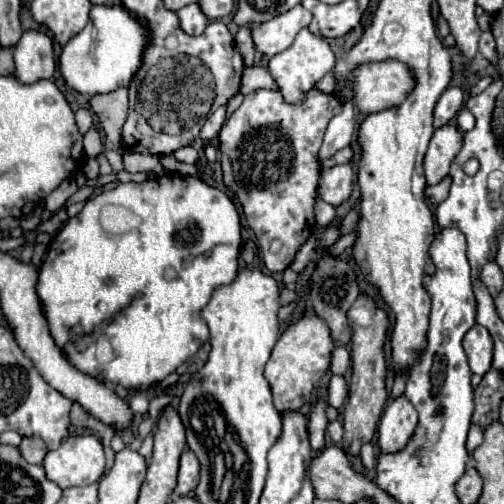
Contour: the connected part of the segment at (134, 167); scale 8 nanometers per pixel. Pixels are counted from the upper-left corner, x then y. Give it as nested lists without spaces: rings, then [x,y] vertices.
[[[127,152],[123,156],[123,162],[125,162],[127,172],[149,172],[149,170],[159,168],[159,156],[151,156],[151,154]]]

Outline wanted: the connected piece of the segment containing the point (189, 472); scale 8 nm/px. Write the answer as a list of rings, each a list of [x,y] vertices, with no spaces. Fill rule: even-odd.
[[[185,448],[183,456],[181,456],[179,478],[177,478],[177,488],[173,492],[173,498],[187,496],[189,492],[193,492],[193,488],[197,488],[197,476],[199,476],[199,460],[197,460],[197,456],[193,456],[193,452],[189,448]]]

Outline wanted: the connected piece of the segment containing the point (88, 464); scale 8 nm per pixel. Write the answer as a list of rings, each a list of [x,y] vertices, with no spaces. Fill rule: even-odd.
[[[93,434],[69,436],[57,450],[47,452],[43,468],[47,478],[61,488],[93,484],[105,470],[103,444]]]

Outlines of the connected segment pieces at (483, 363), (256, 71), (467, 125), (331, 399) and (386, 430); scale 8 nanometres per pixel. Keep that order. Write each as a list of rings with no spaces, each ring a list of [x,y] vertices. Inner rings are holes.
[[[475,324],[463,340],[465,354],[469,358],[469,366],[475,374],[483,376],[491,368],[493,360],[493,338],[489,336],[489,330],[481,324]]]
[[[263,66],[245,68],[243,78],[241,78],[241,94],[249,94],[249,92],[259,90],[259,88],[277,90],[277,84],[275,84],[273,76],[269,74],[269,70],[263,68]]]
[[[464,107],[458,114],[457,125],[463,131],[469,131],[473,129],[475,125],[475,118],[466,107]]]
[[[331,376],[329,378],[329,388],[327,388],[327,402],[333,408],[341,408],[347,400],[347,382],[341,376]]]
[[[407,396],[391,400],[379,422],[379,448],[383,452],[401,450],[411,438],[415,426],[417,426],[417,410],[407,400]]]

